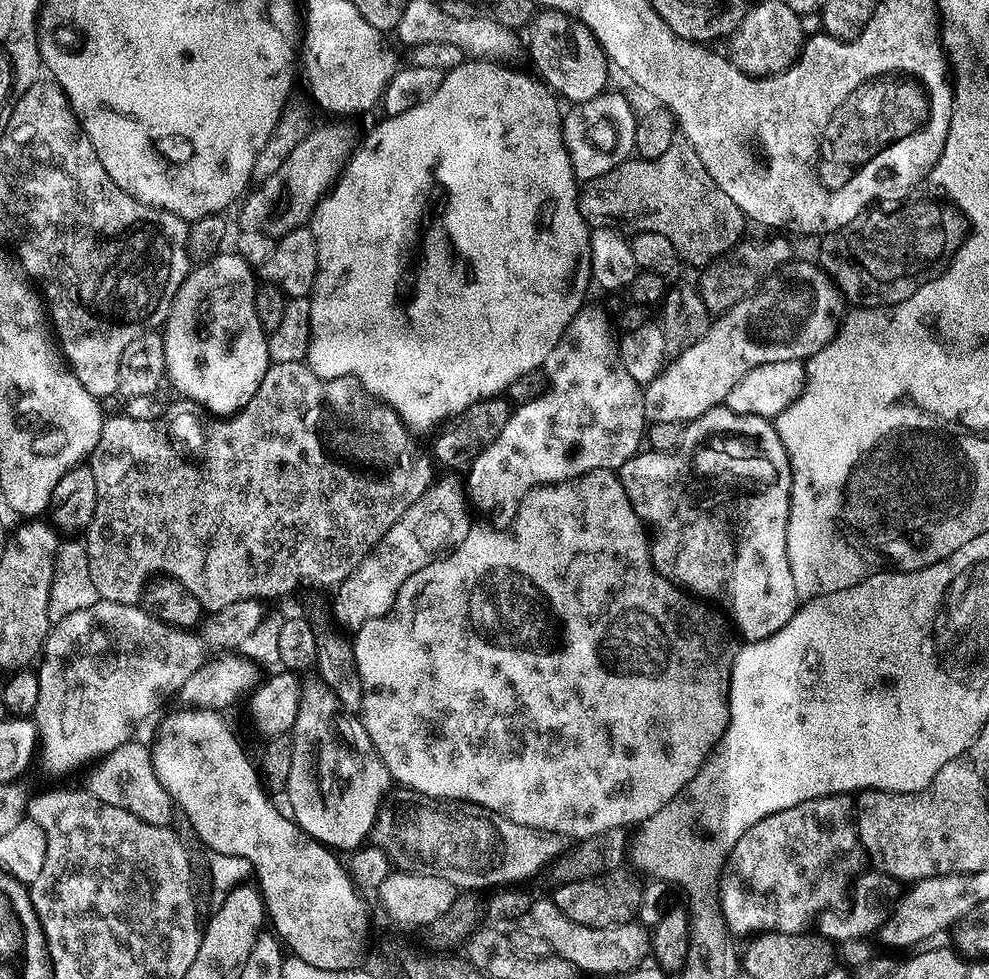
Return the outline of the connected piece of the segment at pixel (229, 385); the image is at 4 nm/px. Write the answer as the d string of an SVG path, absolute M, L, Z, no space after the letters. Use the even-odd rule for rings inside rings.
M217 254L217 255L213 256L211 260L201 263L199 265L199 267L197 267L197 268L200 268L197 270L197 272L196 272L196 269L189 271L188 277L186 277L186 279L184 279L184 284L182 285L182 287L180 287L180 289L178 290L178 294L172 300L172 309L168 312L167 321L163 325L163 328L162 328L162 335L164 338L164 367L166 369L167 379L170 381L170 384L171 384L171 380L172 380L173 386L176 387L177 390L180 391L181 394L184 395L186 399L193 400L193 402L196 404L201 404L201 406L204 407L206 411L213 412L211 415L216 418L227 418L227 417L239 412L240 409L244 407L244 403L246 403L246 401L248 399L250 399L251 396L254 395L255 392L258 390L258 386L262 382L262 378L264 377L264 375L266 374L266 370L270 366L270 361L268 358L268 341L266 339L266 332L265 332L265 329L263 329L263 330L260 329L260 316L258 313L256 313L256 296L254 293L252 293L252 276L253 276L253 280L254 280L253 269L251 272L251 270L248 269L247 262L244 261L243 258L240 256L224 256L224 255L225 254Z

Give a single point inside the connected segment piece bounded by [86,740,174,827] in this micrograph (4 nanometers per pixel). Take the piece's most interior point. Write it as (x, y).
(125, 778)

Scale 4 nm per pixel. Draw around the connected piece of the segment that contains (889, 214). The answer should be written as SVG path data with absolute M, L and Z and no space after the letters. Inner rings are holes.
M907 200L900 202L905 204L900 204L897 208L888 208L892 206L865 208L835 233L833 240L836 241L828 248L827 271L831 279L839 286L843 295L845 292L848 296L857 296L862 302L861 305L884 310L889 306L901 304L903 300L911 300L912 295L932 279L934 275L932 267L948 251L949 255L957 243L956 231L959 230L960 224L962 225L962 220L955 207L943 208L932 200Z

